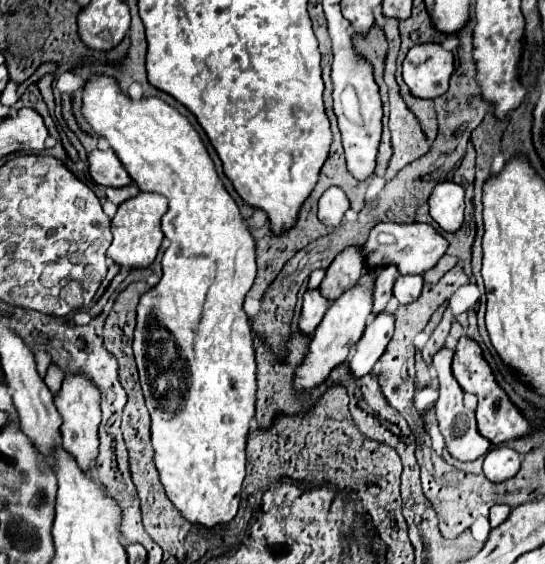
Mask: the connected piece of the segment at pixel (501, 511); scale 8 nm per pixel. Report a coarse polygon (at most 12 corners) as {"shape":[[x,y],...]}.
{"shape":[[494,505],[490,509],[490,525],[498,527],[510,515],[512,507]]}

